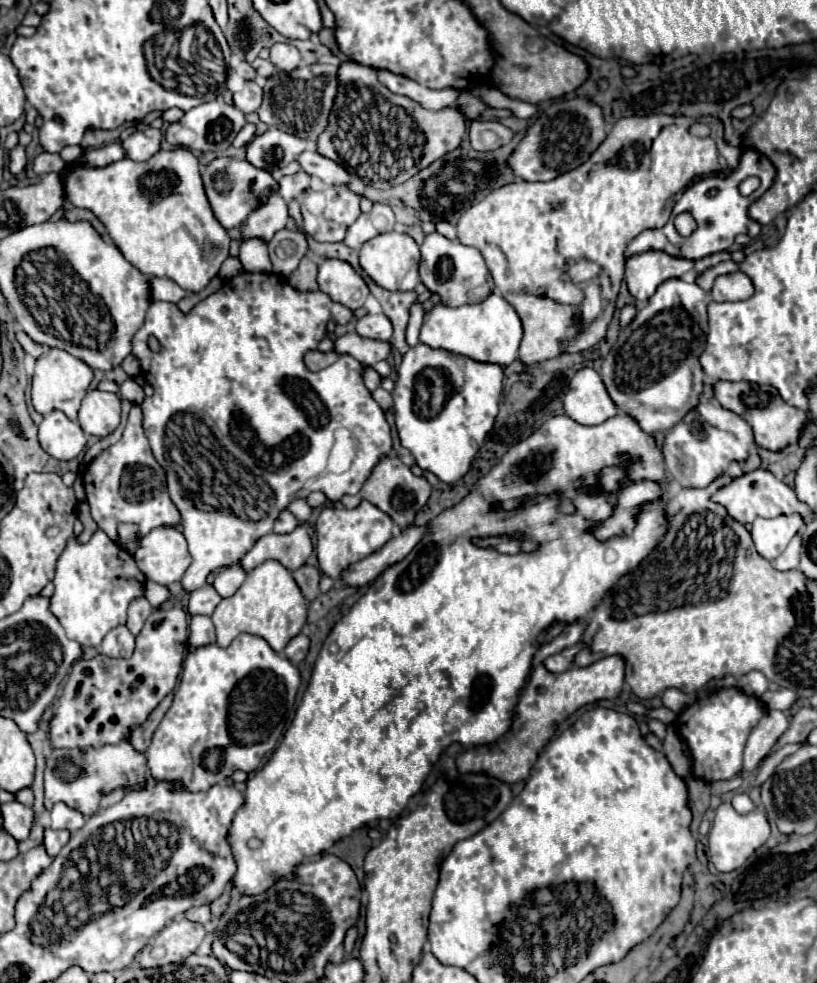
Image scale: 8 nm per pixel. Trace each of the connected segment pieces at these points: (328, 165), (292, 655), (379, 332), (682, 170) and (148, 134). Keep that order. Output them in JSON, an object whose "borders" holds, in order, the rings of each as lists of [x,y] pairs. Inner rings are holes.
{"borders":[[[[305,150],[297,156],[297,162],[301,164],[301,168],[311,174],[321,178],[325,184],[329,186],[343,186],[349,182],[349,174],[343,166],[339,166],[337,162],[321,156],[317,150]]],[[[299,634],[299,636],[295,636],[295,638],[285,646],[283,654],[285,654],[287,660],[291,660],[291,662],[297,666],[297,664],[305,658],[307,648],[309,648],[309,638],[307,638],[305,634]]],[[[365,314],[359,322],[357,322],[357,334],[359,336],[365,336],[365,338],[373,338],[373,340],[383,340],[387,342],[393,334],[393,328],[389,324],[389,318],[383,316],[383,314],[377,314],[377,316],[371,316],[371,314]]],[[[667,114],[627,116],[615,122],[613,130],[607,134],[601,146],[575,170],[549,182],[517,180],[492,190],[484,197],[476,194],[470,205],[465,205],[461,212],[457,238],[461,244],[476,247],[481,252],[495,282],[505,282],[505,292],[509,294],[505,300],[517,310],[523,322],[519,360],[529,365],[562,353],[581,352],[595,346],[605,336],[607,326],[613,320],[618,293],[624,282],[625,246],[643,230],[665,226],[677,194],[683,192],[695,178],[721,174],[721,160],[731,162],[731,170],[735,170],[739,166],[741,154],[741,148],[731,148],[725,142],[723,122],[719,118],[689,118]]],[[[155,128],[137,130],[129,138],[125,138],[121,144],[125,148],[127,158],[137,160],[137,162],[143,162],[143,160],[149,160],[159,150],[161,132],[155,130]]]]}

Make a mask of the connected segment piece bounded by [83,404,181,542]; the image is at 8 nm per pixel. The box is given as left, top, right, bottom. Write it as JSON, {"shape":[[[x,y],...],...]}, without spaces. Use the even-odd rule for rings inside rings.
{"shape":[[[133,404],[129,412],[129,420],[123,432],[123,438],[105,448],[85,470],[83,484],[87,492],[87,502],[91,508],[91,516],[97,526],[117,542],[117,524],[133,522],[139,526],[141,536],[149,534],[157,526],[177,526],[181,516],[175,504],[169,498],[165,472],[157,464],[149,440],[143,430],[143,412],[141,406]]]}

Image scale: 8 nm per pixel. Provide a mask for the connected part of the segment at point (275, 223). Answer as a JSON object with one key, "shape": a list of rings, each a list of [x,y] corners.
{"shape":[[[271,194],[261,208],[257,208],[253,214],[249,214],[249,220],[245,220],[241,234],[243,240],[249,238],[259,238],[265,244],[275,236],[277,230],[285,228],[289,214],[287,214],[287,204],[279,194]]]}

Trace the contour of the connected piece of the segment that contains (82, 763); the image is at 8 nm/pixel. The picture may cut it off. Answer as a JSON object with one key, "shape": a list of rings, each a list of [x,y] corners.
{"shape":[[[129,738],[117,744],[103,744],[99,748],[53,748],[47,758],[45,768],[45,808],[51,810],[53,804],[65,802],[69,808],[81,812],[83,816],[93,816],[99,812],[99,800],[117,788],[131,788],[145,782],[147,754],[137,752]]]}

